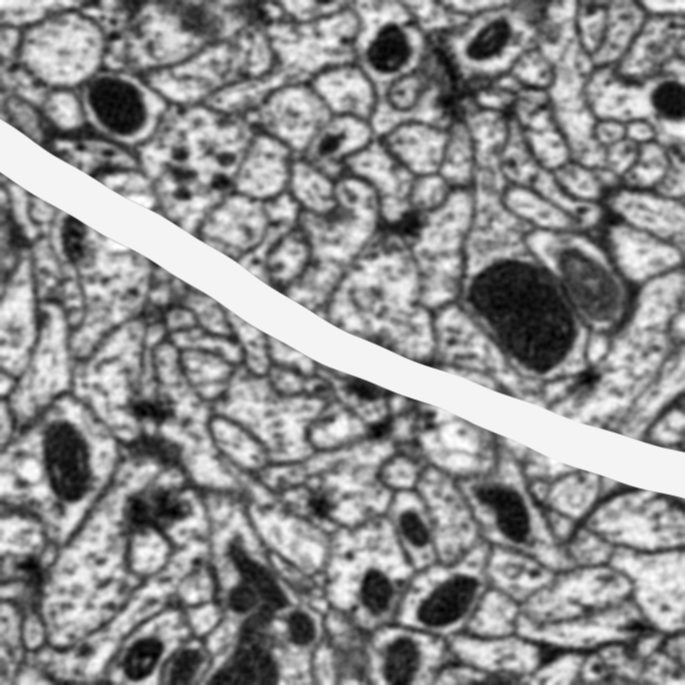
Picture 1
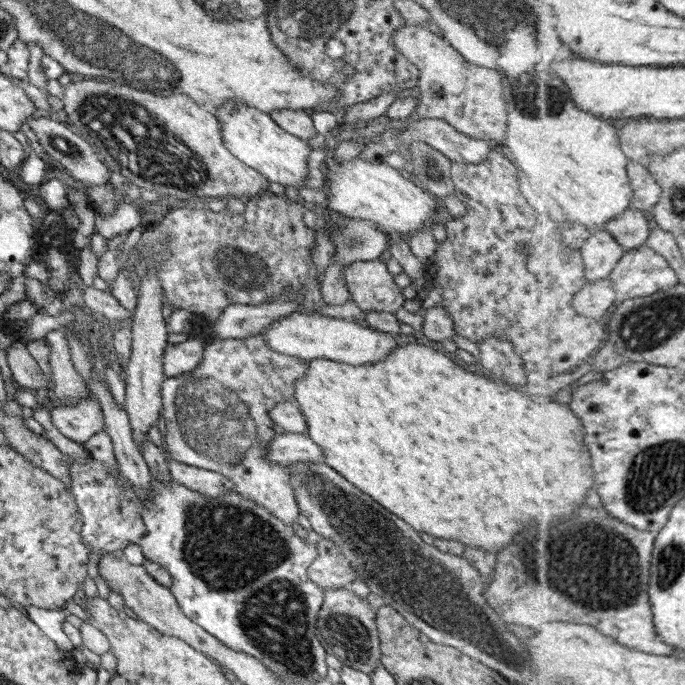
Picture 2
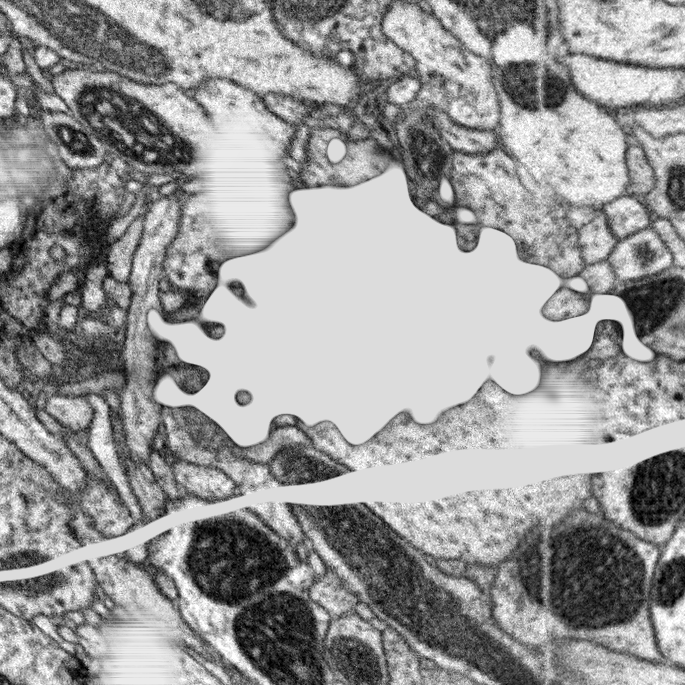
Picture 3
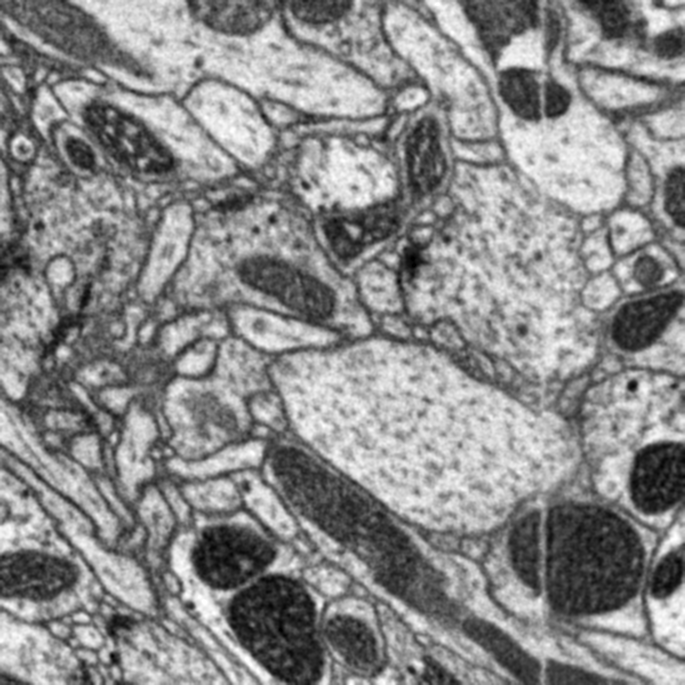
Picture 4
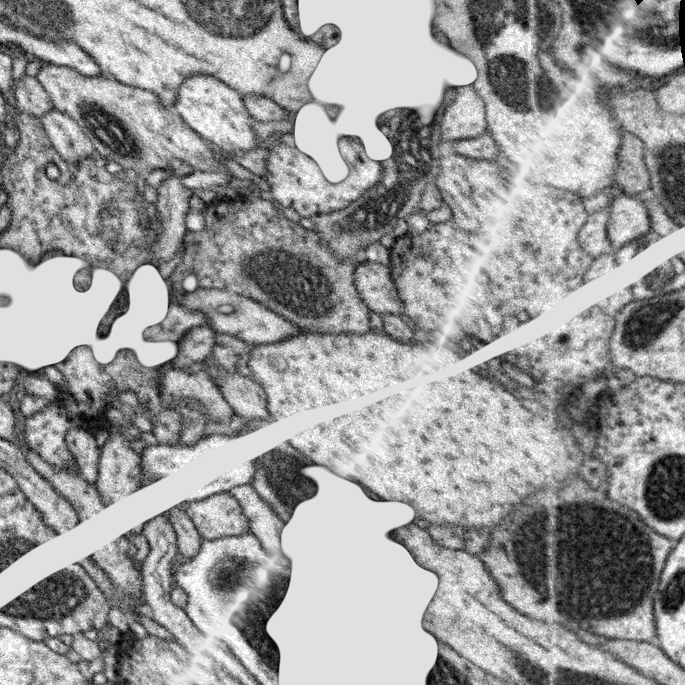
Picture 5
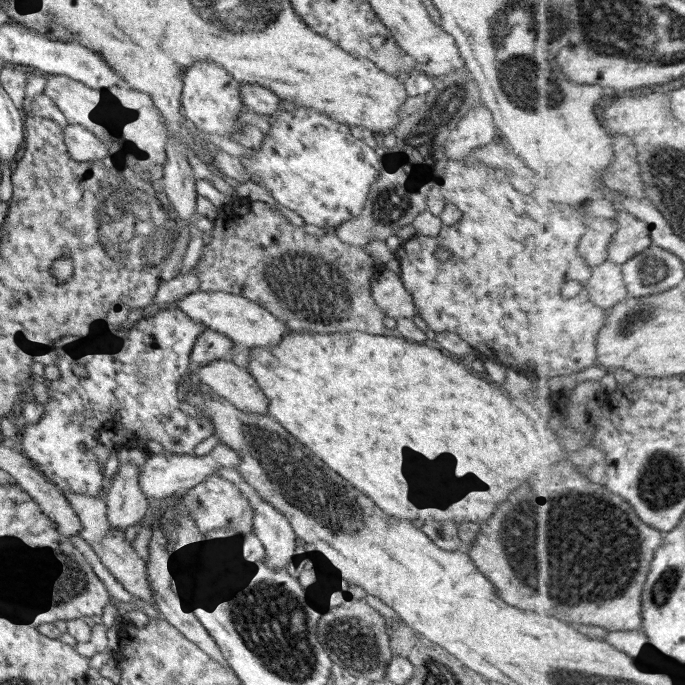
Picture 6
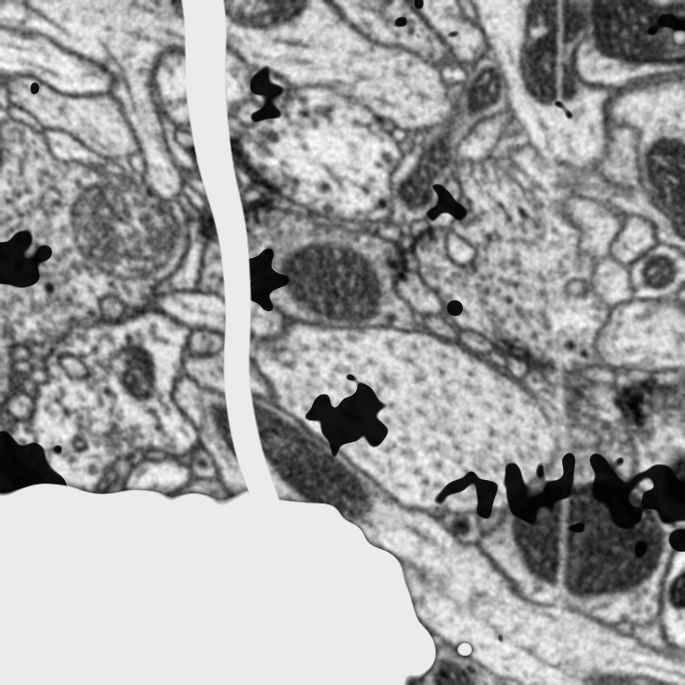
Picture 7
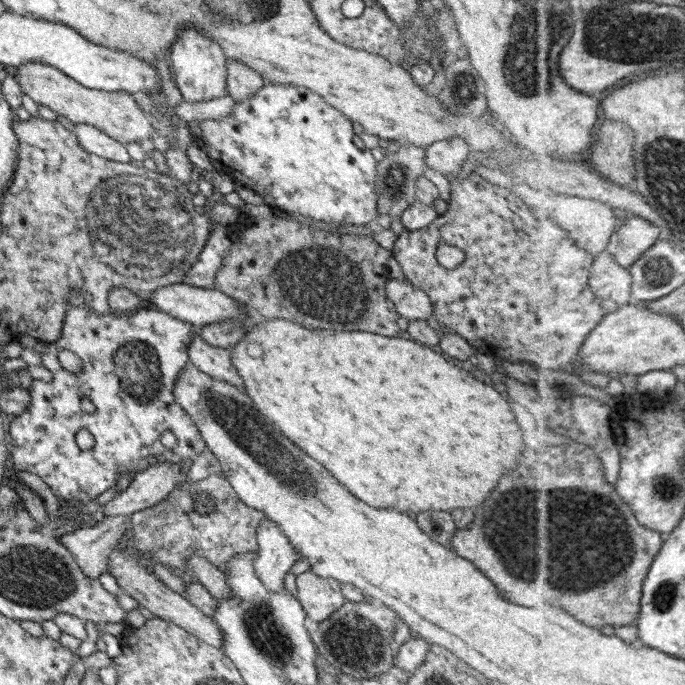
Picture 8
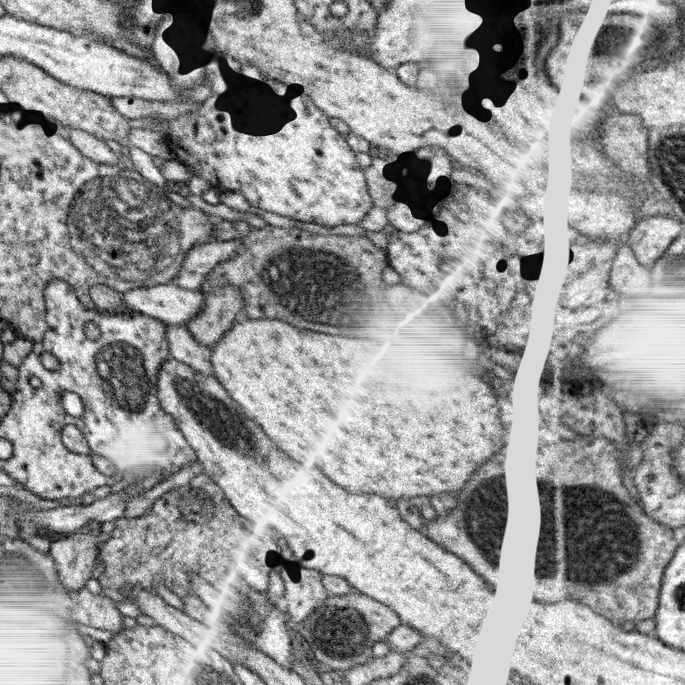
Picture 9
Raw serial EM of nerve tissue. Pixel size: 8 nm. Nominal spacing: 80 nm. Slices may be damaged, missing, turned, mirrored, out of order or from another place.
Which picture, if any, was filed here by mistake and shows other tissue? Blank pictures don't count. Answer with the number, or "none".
1

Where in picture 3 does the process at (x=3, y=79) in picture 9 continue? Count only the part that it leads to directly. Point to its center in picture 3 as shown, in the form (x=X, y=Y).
(x=158, y=129)

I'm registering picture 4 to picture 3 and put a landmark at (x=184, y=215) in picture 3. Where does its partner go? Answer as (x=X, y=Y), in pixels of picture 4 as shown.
(x=188, y=235)

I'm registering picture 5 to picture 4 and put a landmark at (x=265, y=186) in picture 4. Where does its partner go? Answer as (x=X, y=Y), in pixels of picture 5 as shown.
(x=258, y=185)

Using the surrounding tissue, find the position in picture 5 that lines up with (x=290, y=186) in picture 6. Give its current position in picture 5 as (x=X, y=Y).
(x=283, y=185)

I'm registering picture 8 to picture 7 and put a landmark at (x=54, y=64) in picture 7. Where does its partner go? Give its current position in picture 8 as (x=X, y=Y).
(x=83, y=58)

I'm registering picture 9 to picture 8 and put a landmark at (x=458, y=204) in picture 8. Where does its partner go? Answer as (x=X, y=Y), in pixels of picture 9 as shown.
(x=452, y=208)

